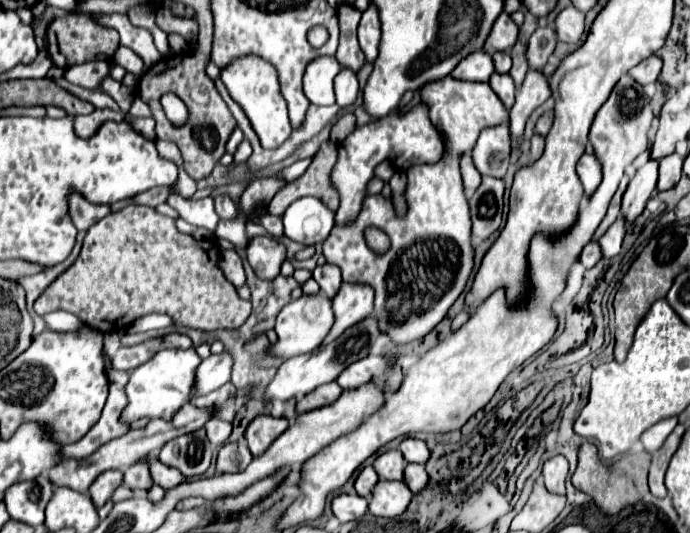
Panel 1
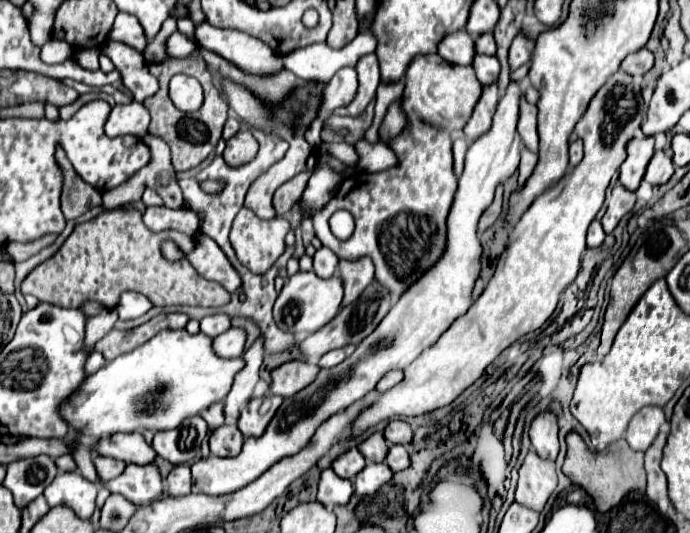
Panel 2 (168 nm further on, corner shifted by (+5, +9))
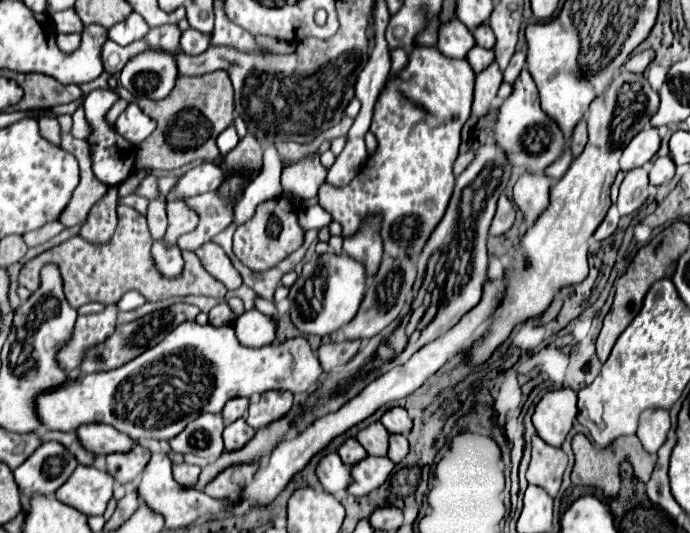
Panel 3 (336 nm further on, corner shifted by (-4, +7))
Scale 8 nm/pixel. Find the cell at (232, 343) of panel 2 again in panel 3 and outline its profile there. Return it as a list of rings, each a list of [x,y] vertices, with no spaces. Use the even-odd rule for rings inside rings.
[[[248,310],[234,322],[234,328],[240,344],[260,348],[264,344],[270,344],[276,338],[278,320],[258,310]]]

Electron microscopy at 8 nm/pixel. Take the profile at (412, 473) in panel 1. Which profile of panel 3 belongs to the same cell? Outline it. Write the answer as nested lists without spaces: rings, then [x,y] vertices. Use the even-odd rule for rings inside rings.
[[[390,434],[390,446],[388,446],[388,458],[392,462],[400,462],[408,454],[408,440],[402,434]]]

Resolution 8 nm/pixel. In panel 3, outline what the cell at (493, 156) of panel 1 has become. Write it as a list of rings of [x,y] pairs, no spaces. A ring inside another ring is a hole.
[[[494,60],[488,68],[476,74],[474,82],[474,102],[472,102],[472,114],[482,118],[490,110],[490,102],[496,98],[496,92],[502,84],[502,72],[498,68],[498,62]]]

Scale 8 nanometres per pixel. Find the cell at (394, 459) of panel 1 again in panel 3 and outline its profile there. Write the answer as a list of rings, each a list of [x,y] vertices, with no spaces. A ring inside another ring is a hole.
[[[372,422],[370,426],[362,428],[356,438],[366,448],[368,454],[386,456],[386,452],[388,452],[388,436],[390,434],[386,432],[386,428],[380,422]]]

